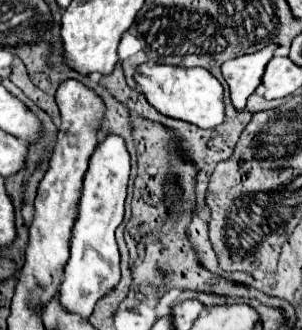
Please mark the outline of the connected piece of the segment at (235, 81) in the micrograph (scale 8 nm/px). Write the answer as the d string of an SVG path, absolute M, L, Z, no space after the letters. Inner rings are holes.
M269 43L251 55L241 55L221 65L223 77L231 89L231 101L239 111L245 107L247 97L261 83L265 75L265 65L273 59L277 49L279 49L277 43Z

